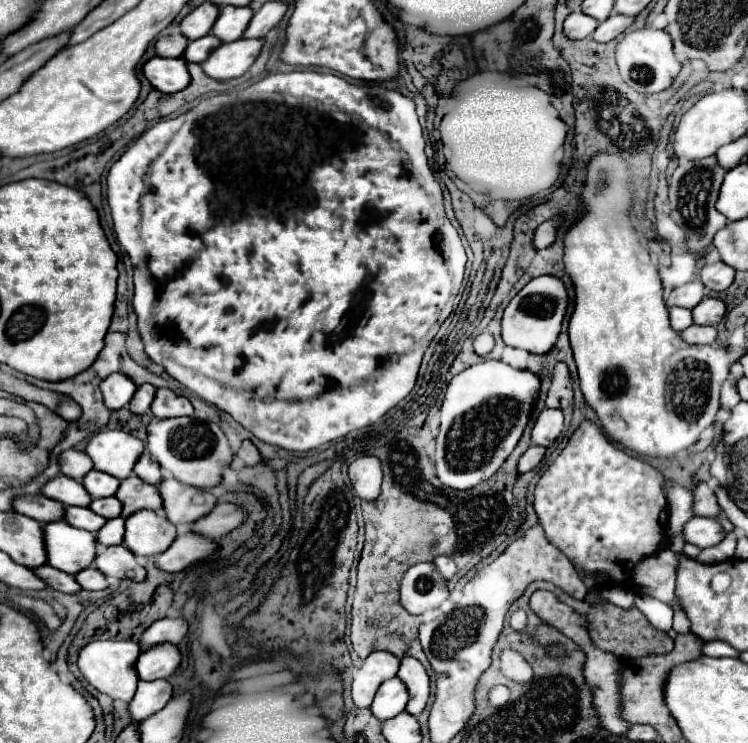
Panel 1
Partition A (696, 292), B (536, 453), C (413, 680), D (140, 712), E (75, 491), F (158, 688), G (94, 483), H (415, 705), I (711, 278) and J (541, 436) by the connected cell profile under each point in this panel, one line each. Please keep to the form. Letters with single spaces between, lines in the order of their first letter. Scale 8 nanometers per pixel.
A
B
C H
D F
E
G
I
J

